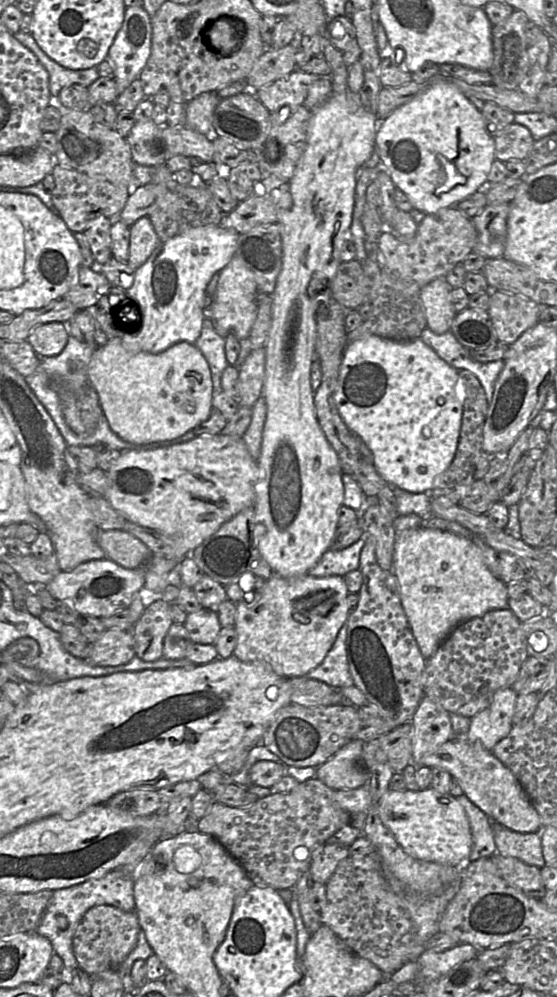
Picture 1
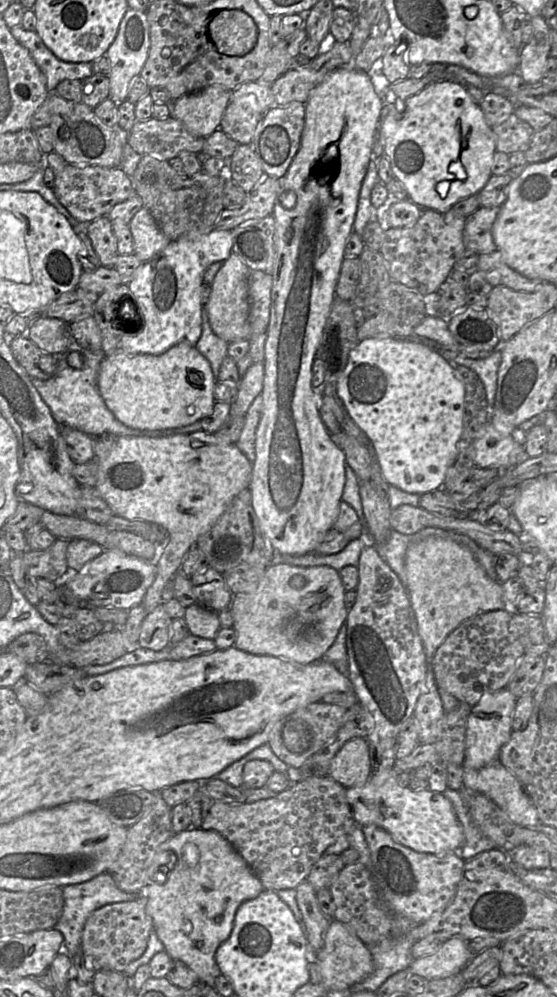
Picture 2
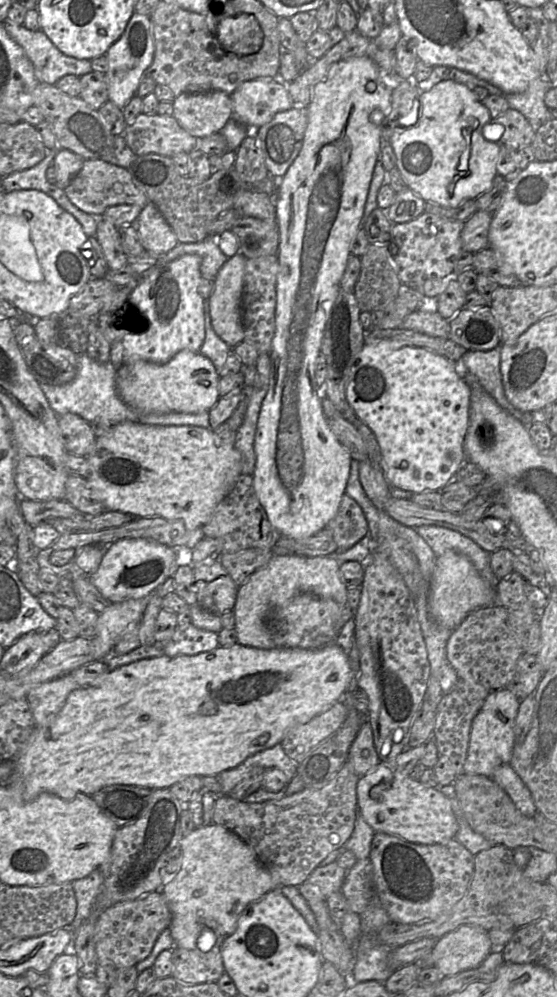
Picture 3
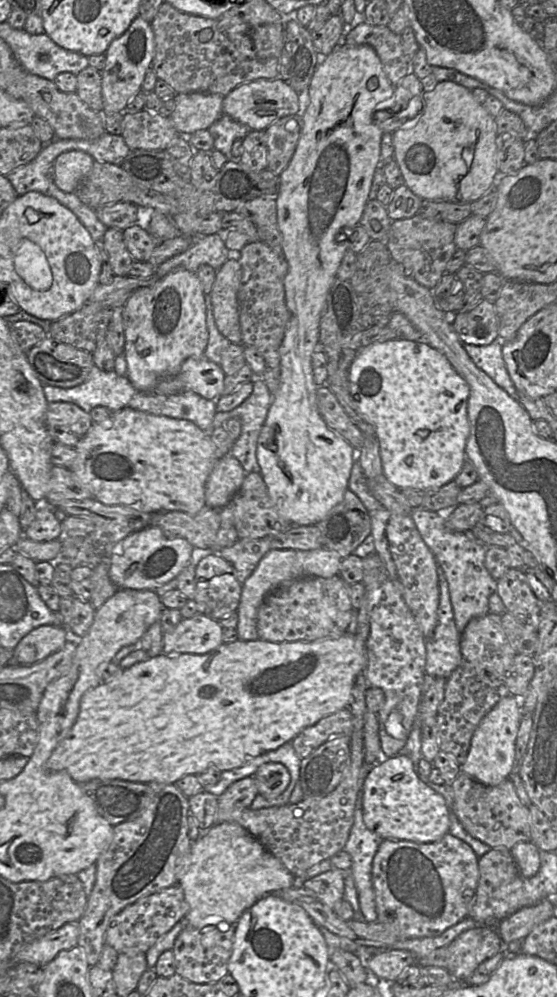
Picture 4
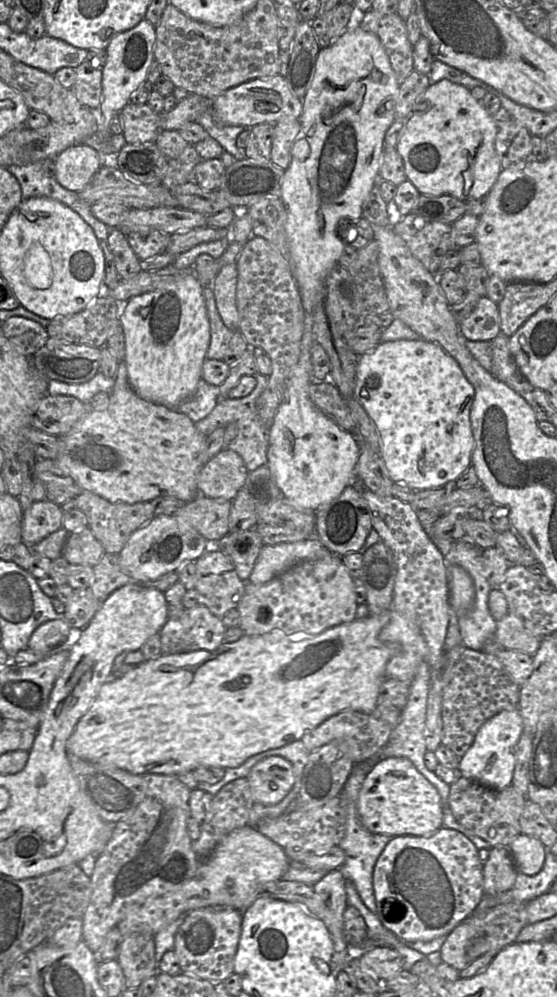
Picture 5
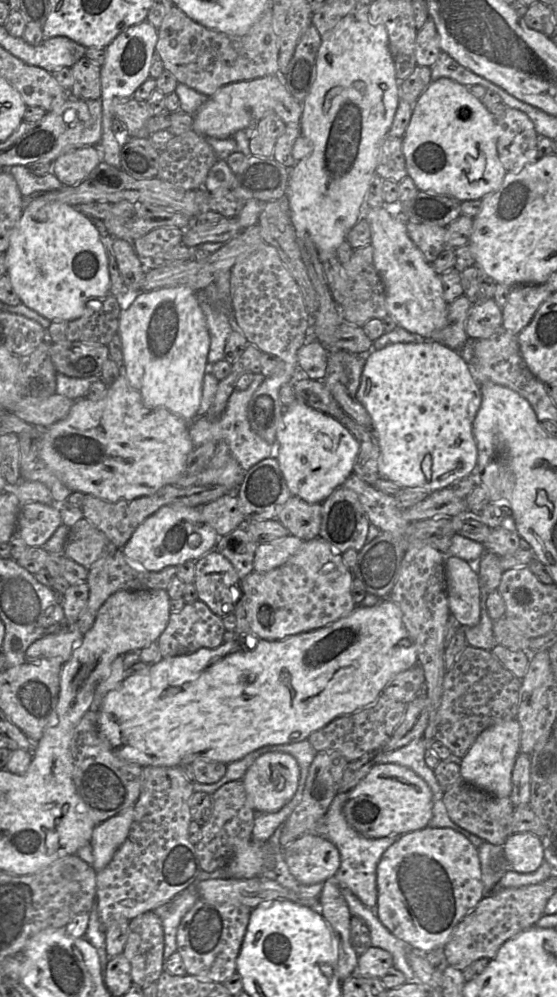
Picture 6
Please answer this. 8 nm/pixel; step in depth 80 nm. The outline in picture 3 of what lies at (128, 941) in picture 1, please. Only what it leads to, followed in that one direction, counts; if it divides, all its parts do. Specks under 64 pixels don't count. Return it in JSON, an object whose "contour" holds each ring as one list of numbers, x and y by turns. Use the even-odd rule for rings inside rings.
{"contour":[[161,891,121,901,107,908,99,917,95,928,97,966,114,963,117,969,135,966,152,951,162,932,169,928,171,912]]}

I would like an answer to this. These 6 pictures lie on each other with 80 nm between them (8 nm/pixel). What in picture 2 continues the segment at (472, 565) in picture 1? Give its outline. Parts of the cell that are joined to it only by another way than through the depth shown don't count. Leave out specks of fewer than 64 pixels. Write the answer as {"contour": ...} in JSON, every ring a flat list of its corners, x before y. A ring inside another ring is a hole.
{"contour":[[428,536,412,542,406,550,405,576,405,588,416,618,418,634,422,641,427,664,441,643,460,624,480,613,505,608,502,583,489,577,467,546,449,538]]}

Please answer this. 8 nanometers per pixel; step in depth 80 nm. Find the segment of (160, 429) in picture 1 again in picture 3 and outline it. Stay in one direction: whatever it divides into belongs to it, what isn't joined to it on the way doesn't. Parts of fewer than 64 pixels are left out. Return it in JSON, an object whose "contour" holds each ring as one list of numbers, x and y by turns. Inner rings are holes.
{"contour":[[184,349,166,363,125,362,117,368,116,386,120,398,141,414,196,414,209,411,220,399,219,380,219,373,209,358]]}

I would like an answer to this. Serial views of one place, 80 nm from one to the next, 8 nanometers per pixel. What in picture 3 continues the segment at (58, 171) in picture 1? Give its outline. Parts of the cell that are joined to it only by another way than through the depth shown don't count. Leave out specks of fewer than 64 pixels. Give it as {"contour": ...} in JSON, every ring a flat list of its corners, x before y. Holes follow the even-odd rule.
{"contour":[[100,159,85,160,81,170,64,188,64,192,72,204,92,215,102,215,113,205,129,204,143,208,150,203,149,198,136,184,127,168]]}

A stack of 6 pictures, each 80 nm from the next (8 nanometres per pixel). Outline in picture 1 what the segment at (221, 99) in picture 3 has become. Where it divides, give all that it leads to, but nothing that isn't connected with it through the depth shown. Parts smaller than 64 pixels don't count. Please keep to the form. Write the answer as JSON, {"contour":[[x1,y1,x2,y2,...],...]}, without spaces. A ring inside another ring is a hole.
{"contour":[[205,92,186,104,186,126,204,135,213,135,213,114,221,98,217,92]]}

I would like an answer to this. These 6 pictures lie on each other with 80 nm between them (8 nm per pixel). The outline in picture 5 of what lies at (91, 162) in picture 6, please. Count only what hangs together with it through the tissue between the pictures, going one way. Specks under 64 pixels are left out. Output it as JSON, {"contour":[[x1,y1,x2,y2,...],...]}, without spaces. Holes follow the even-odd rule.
{"contour":[[75,144,55,157,55,178,70,191,82,190,100,168,98,152,86,145]]}

